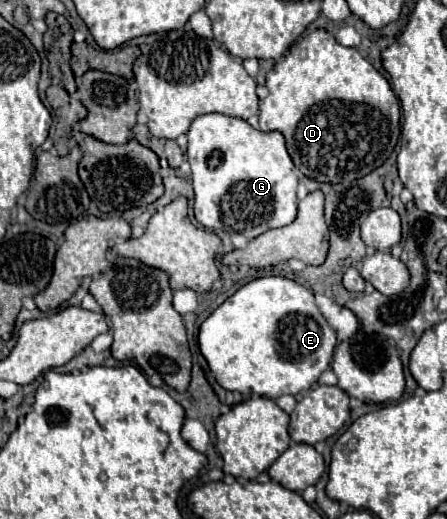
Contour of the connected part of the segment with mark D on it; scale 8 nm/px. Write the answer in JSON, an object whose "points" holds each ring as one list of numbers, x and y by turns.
{"points":[[316,29,298,39,266,75,266,87,268,97,260,103,260,129,280,131,286,137,286,149,294,165,314,181,350,185,378,169,396,147,400,135,400,103,388,81,360,55,358,49,336,43,334,35,324,29]]}

